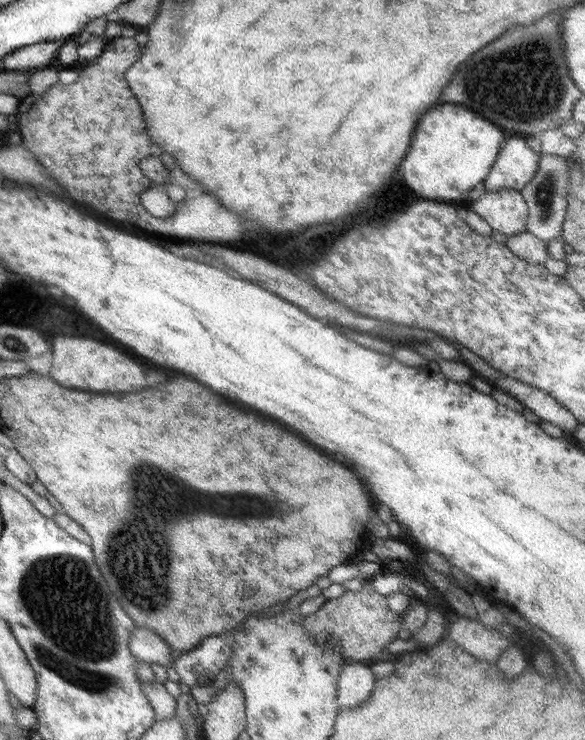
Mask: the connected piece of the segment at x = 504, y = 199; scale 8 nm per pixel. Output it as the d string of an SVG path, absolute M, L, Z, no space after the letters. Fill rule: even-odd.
M518 190L486 191L474 201L472 211L483 218L490 228L508 238L527 230L529 208Z

